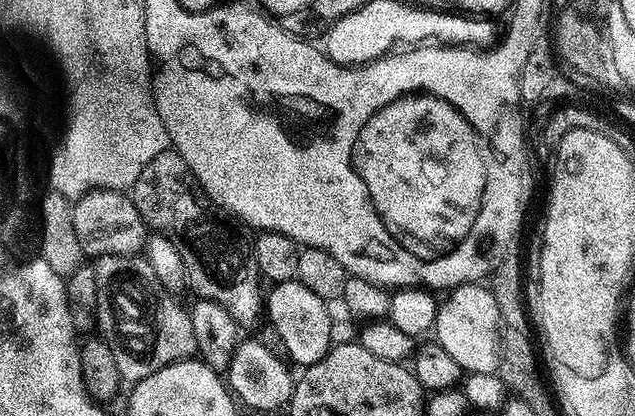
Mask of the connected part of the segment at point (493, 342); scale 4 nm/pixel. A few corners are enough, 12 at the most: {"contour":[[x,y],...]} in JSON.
{"contour":[[484,284],[448,290],[435,340],[466,373],[497,373],[503,326]]}

